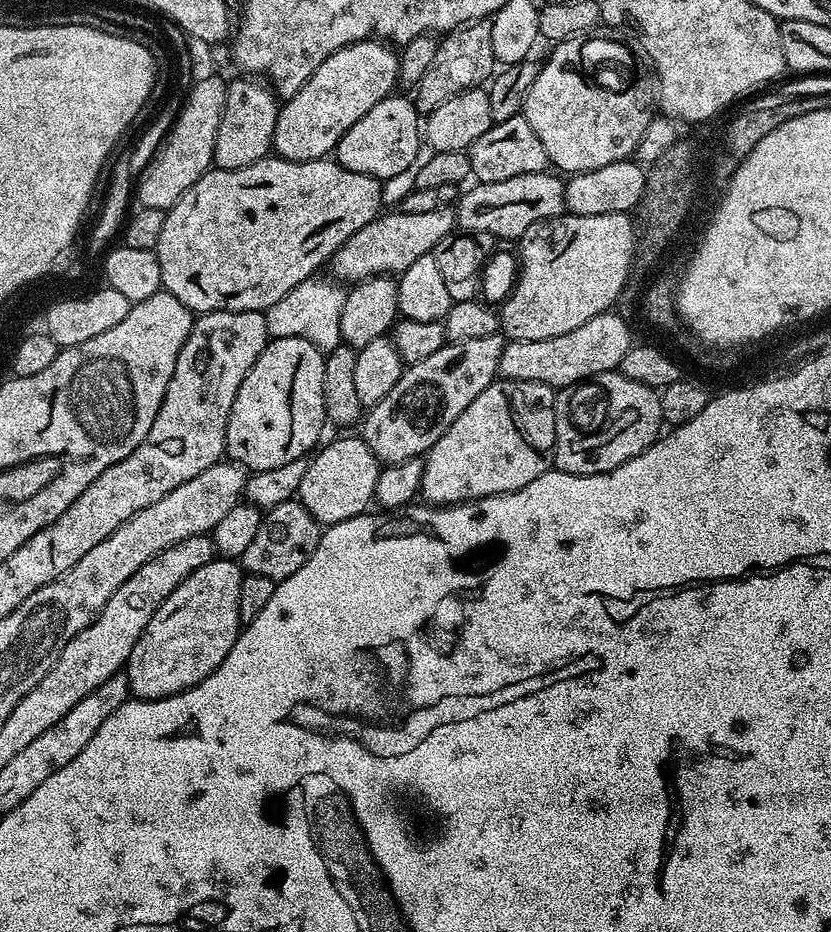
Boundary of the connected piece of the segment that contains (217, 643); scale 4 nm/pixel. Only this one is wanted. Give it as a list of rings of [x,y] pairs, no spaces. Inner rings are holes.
[[[213,558],[191,572],[158,606],[126,665],[128,691],[135,699],[177,696],[202,683],[221,664],[242,631],[238,590],[244,578],[245,573],[235,559]]]

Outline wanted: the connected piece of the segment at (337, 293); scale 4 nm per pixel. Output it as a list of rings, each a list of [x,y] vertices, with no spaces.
[[[313,278],[303,280],[286,298],[274,302],[264,312],[266,330],[272,338],[306,338],[317,350],[329,353],[342,343],[340,330],[342,326],[342,306],[344,305],[345,289],[335,279],[320,280]]]

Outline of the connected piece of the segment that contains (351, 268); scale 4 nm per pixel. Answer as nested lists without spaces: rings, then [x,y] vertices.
[[[451,207],[414,214],[403,210],[388,210],[355,232],[336,251],[330,261],[331,275],[337,281],[359,282],[371,276],[386,276],[404,272],[418,258],[435,253],[438,242],[457,227],[456,214]]]

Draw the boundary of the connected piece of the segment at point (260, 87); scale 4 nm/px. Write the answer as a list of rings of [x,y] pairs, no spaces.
[[[240,79],[244,80],[231,81],[228,84],[226,106],[222,110],[222,122],[218,126],[218,138],[214,138],[212,163],[225,170],[250,166],[250,162],[258,162],[273,151],[274,128],[280,113],[278,97],[263,79]]]

